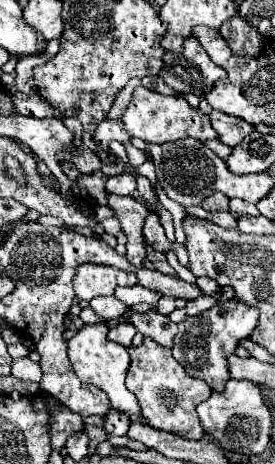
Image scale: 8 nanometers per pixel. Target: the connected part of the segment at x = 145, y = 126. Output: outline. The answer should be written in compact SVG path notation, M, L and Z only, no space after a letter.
M139 86L133 92L133 102L125 110L123 122L125 122L127 132L133 138L141 138L149 144L165 144L165 142L175 142L175 140L189 138L189 136L203 140L203 142L217 138L217 134L209 122L209 116L199 112L197 108L191 108L183 96L163 96L159 92L147 90L143 86Z

